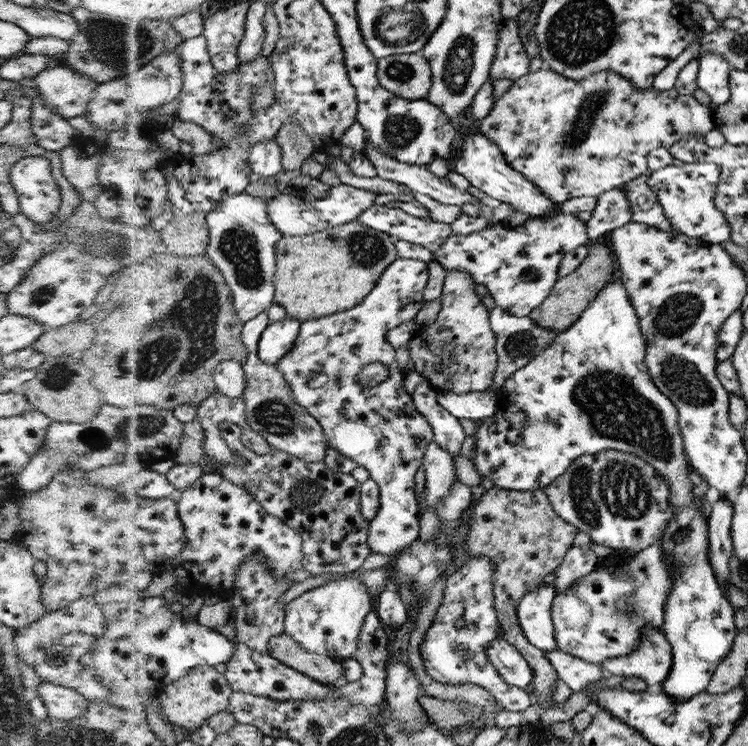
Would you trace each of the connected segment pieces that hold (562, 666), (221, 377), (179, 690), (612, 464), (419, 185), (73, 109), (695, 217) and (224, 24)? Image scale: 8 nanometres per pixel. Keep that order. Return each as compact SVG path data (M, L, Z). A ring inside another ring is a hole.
M555 651L544 652L554 665L559 678L564 680L573 692L584 689L588 683L604 680L608 674L598 664L586 662L570 654Z
M223 360L215 371L218 390L232 398L245 398L248 377L244 364L236 360Z
M209 664L194 667L190 674L164 689L161 699L164 717L176 726L197 730L207 724L215 714L229 710L235 691L226 673L218 672Z
M608 449L579 456L544 490L555 512L580 532L589 534L590 544L639 554L659 543L668 524L678 515L672 509L670 484L642 457Z
M370 141L366 153L376 165L379 177L405 184L412 194L426 194L442 204L454 204L461 208L464 204L476 204L478 200L465 189L452 185L447 177L433 175L427 165L400 162L385 155Z
M68 65L45 69L33 82L45 102L66 120L88 115L88 103L94 95L99 94L100 87L94 79L80 75Z
M678 161L654 171L648 177L647 185L656 193L671 227L680 235L692 237L703 244L720 245L721 242L726 243L731 235L725 216L713 201L720 173L721 168L716 164Z
M240 2L230 10L222 10L205 22L204 36L212 53L212 62L218 72L236 72L240 68L240 46L246 37L250 2Z

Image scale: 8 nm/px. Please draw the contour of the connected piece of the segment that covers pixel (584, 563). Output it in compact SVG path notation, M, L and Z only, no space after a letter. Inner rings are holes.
M572 546L563 563L552 574L556 577L552 584L555 585L557 594L560 590L569 589L579 578L590 574L595 570L597 564L598 558L590 546Z

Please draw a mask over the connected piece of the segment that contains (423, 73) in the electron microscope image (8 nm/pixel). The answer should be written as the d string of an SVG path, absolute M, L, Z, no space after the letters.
M412 53L378 60L378 80L399 98L422 100L430 94L434 74L424 55Z

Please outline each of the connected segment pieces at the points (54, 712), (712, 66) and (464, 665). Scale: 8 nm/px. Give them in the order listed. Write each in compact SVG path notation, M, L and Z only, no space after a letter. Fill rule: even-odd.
M44 681L38 687L38 696L42 697L49 716L60 720L72 720L82 716L89 703L77 690Z
M706 51L698 58L697 86L710 95L711 103L726 104L731 98L731 66L716 51Z
M482 556L470 557L464 566L450 575L443 601L419 650L426 672L432 680L442 684L476 684L488 690L504 710L524 712L534 701L524 689L504 681L488 657L490 644L503 632L495 608L494 572L495 566ZM458 620L464 624L456 626Z

